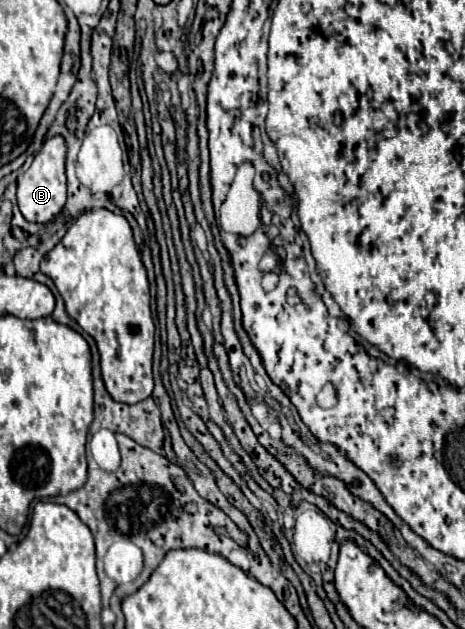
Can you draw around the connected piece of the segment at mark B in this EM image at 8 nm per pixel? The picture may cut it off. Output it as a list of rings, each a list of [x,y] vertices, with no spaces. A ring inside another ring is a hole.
[[[54,135],[44,141],[42,149],[34,157],[30,169],[18,177],[18,207],[22,215],[32,223],[48,223],[52,221],[66,203],[66,141],[60,135]]]

